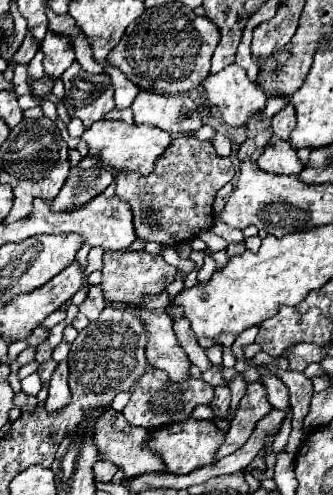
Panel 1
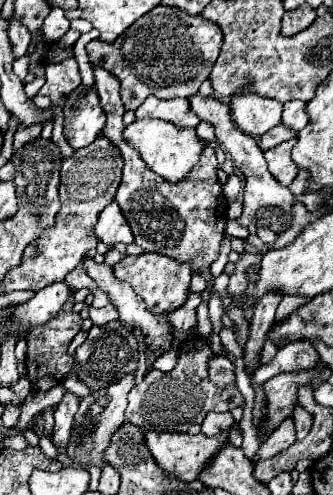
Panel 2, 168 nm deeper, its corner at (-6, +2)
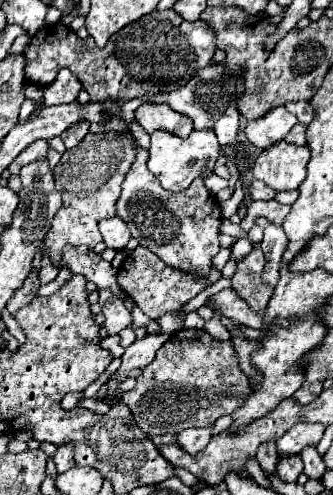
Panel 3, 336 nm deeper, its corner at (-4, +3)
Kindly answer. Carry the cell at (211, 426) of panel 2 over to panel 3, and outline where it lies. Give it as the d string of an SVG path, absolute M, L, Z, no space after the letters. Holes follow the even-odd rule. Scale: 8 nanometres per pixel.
M214 425L198 427L198 429L184 429L182 433L178 433L178 445L182 445L188 453L198 453L200 449L208 445L212 431L214 431Z

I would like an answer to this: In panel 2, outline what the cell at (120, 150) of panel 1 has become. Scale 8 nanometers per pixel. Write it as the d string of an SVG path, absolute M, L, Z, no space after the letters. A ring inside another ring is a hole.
M136 120L130 126L126 126L124 138L128 144L132 144L140 152L142 160L148 164L150 170L154 170L166 182L174 182L174 184L188 178L190 170L196 166L202 150L206 148L204 140L196 136L194 128L192 130L176 128L164 120Z

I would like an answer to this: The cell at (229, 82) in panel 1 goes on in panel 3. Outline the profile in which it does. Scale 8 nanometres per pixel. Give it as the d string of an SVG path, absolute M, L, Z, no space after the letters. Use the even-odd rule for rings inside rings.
M274 107L270 109L270 113L258 117L258 119L250 119L246 123L246 137L248 141L258 147L258 149L266 149L276 141L282 141L284 135L298 123L296 115L292 115L290 111L286 111L286 107Z

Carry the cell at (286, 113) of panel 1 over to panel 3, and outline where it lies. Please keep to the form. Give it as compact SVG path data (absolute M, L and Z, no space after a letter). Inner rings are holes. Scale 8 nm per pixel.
M300 101L300 103L286 103L286 109L292 111L292 113L298 117L298 121L304 123L304 125L308 125L308 123L312 121L312 117L314 117L314 109L312 109L312 105L310 105L308 101Z

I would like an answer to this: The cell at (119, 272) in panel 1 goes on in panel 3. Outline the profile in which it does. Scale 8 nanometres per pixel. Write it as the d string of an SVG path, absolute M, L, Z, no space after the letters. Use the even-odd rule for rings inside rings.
M138 245L132 253L128 253L118 269L118 285L128 293L128 297L150 319L158 319L164 313L182 307L186 301L196 297L202 289L206 289L208 285L212 285L218 279L220 279L220 273L216 269L212 269L212 279L198 279L186 271L178 271L178 269L166 265L160 257L156 257L154 253L150 253L150 249L142 247L142 245Z

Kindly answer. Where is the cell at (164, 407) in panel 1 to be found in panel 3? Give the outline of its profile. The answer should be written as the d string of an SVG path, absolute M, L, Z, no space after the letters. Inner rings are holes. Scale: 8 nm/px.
M180 329L158 349L156 359L142 369L138 385L122 395L136 425L146 435L180 433L188 427L212 425L218 417L230 415L248 393L248 379L238 369L232 343L212 339L204 329Z

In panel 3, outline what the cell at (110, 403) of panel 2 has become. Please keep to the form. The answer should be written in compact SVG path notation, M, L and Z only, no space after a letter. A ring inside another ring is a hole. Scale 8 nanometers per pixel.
M166 333L146 335L144 339L134 341L134 343L126 349L126 353L122 355L122 365L120 365L120 369L108 379L108 397L102 399L102 401L106 401L108 405L114 405L118 385L128 377L128 373L130 373L132 369L142 369L142 367L150 365L150 361L154 361L154 357L156 357L156 351L158 351L166 341L168 341L168 335L166 335Z

